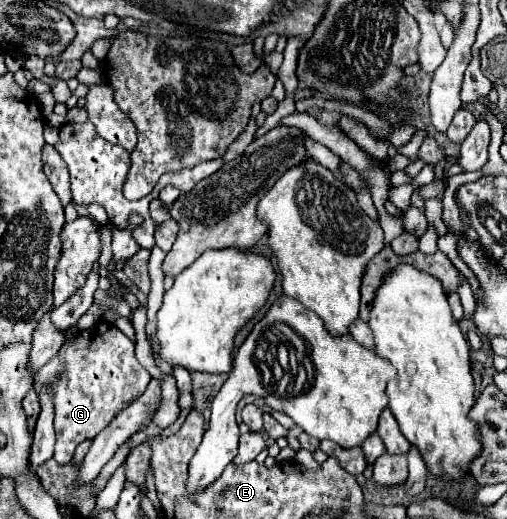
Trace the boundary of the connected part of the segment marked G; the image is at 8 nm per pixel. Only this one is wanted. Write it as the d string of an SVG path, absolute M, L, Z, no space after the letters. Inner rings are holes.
M98 322L92 328L78 332L70 344L64 344L60 352L38 370L36 386L42 388L48 380L52 380L56 408L54 460L58 464L68 464L80 442L92 440L118 416L118 412L144 394L150 374L136 360L134 342L130 342L114 324Z

